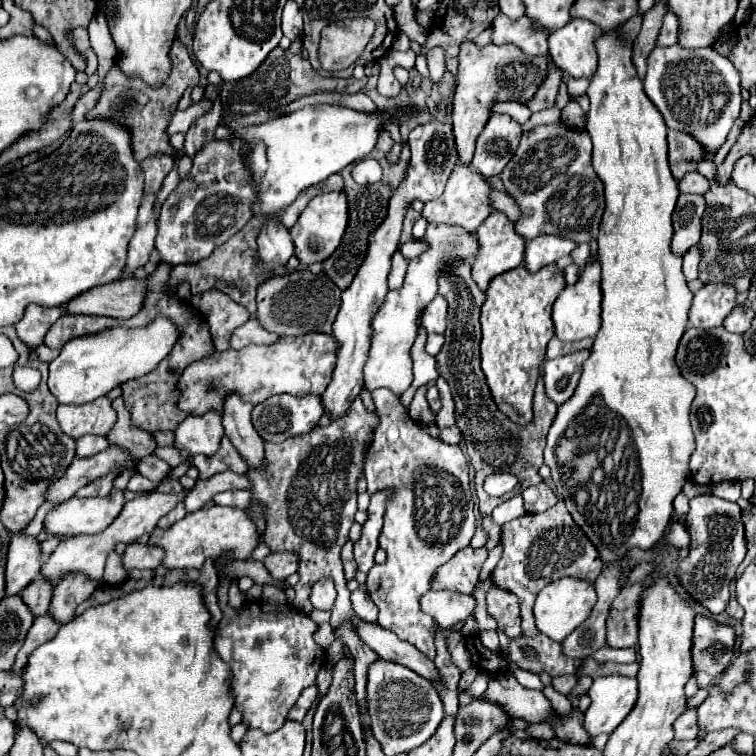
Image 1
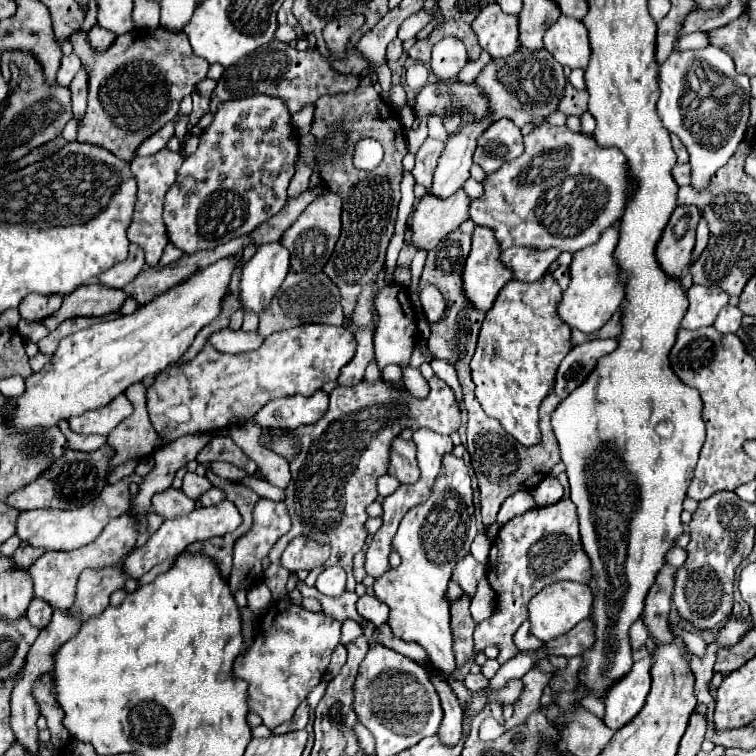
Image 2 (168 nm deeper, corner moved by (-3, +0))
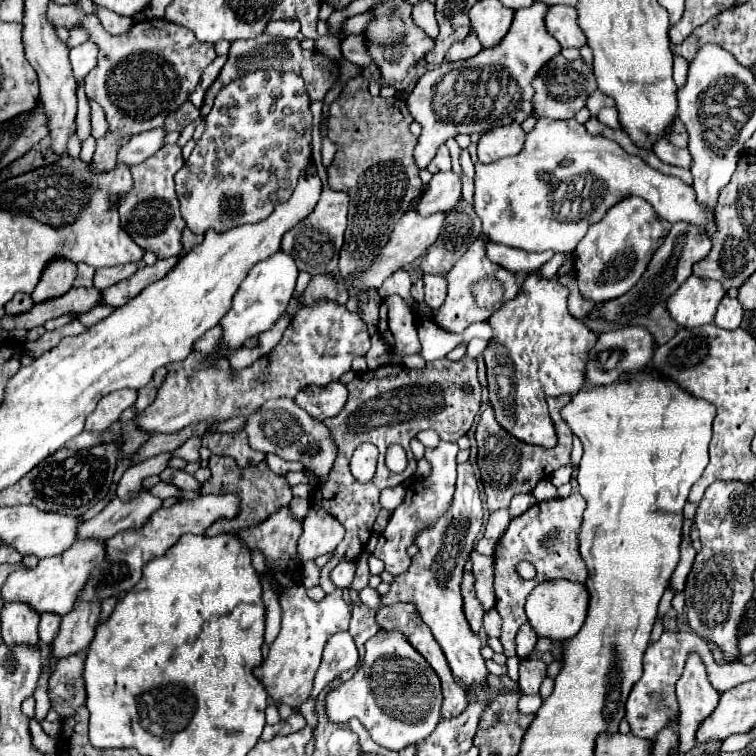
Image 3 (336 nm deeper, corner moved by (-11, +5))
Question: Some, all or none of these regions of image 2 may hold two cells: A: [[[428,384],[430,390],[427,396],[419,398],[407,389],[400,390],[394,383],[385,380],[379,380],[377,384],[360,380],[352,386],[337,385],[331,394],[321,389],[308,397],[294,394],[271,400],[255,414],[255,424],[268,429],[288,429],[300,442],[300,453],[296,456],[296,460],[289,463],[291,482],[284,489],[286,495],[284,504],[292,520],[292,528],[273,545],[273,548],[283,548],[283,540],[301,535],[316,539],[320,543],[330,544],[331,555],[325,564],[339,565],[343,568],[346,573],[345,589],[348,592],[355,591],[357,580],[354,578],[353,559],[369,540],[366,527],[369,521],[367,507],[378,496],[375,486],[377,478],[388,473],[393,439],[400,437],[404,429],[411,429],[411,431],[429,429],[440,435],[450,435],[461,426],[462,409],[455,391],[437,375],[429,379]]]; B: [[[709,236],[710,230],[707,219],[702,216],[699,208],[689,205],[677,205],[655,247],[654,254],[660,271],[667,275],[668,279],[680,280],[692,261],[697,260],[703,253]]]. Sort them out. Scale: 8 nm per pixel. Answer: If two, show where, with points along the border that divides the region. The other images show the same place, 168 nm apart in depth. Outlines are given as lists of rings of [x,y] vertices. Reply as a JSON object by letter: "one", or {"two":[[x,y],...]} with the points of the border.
{"A":{"two":[[330,394],[328,407],[321,417],[312,423],[298,426],[292,431]]},"B":{"two":[[702,216],[695,228],[695,242],[691,253],[692,260]]}}

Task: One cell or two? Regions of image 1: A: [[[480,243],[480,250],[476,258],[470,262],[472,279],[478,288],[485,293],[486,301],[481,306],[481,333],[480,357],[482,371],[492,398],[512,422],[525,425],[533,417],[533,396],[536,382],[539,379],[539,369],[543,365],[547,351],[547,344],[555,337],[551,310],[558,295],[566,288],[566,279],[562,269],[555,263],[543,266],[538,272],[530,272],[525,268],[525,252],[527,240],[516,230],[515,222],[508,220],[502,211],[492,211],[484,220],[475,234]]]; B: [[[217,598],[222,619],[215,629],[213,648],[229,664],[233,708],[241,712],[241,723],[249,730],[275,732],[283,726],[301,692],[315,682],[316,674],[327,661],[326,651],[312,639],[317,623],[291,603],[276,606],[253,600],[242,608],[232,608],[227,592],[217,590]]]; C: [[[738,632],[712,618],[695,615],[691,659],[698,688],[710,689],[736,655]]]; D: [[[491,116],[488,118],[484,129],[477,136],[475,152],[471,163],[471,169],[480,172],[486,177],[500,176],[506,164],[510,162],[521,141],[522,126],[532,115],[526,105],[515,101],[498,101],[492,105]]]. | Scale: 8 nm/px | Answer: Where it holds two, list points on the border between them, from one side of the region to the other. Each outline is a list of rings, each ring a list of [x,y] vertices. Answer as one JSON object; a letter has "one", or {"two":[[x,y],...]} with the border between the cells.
{"A":{"two":[[523,264],[507,269],[497,275],[487,285],[485,292]]},"B":"one","C":"one","D":{"two":[[492,112],[505,112],[521,124]]}}

